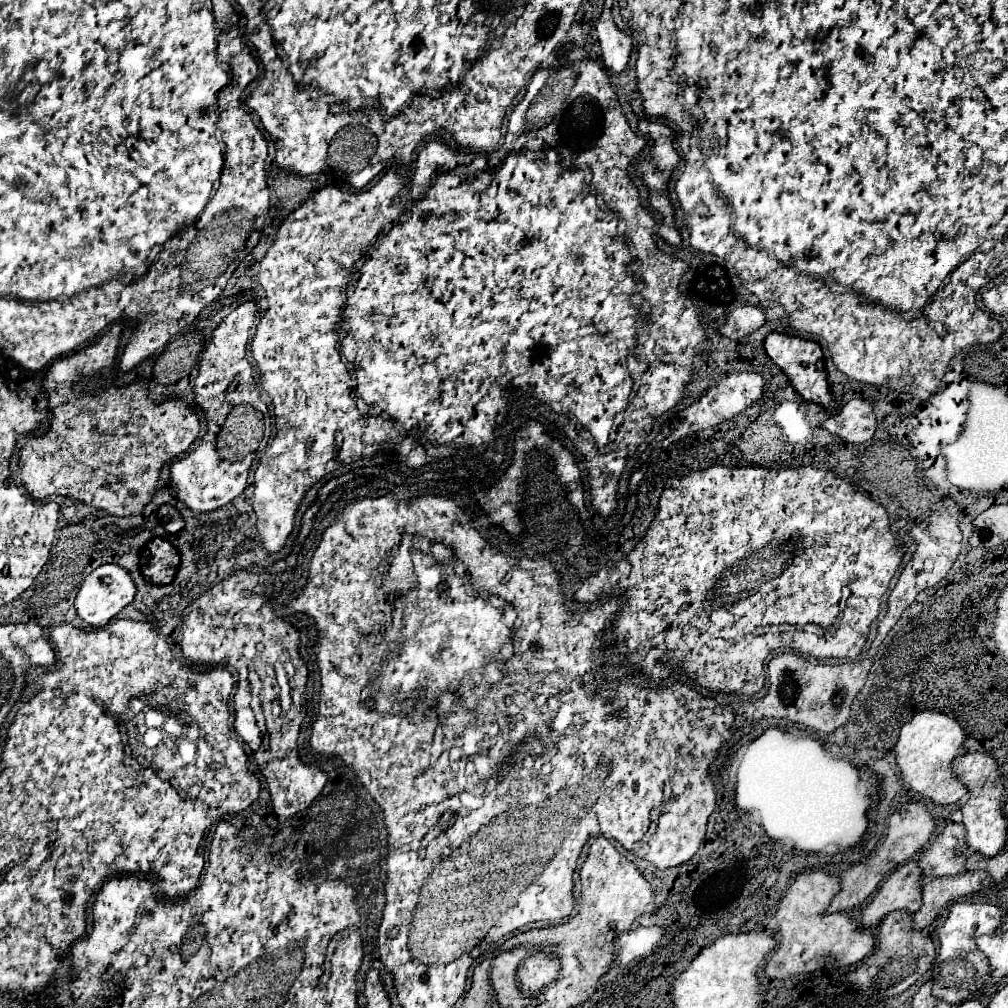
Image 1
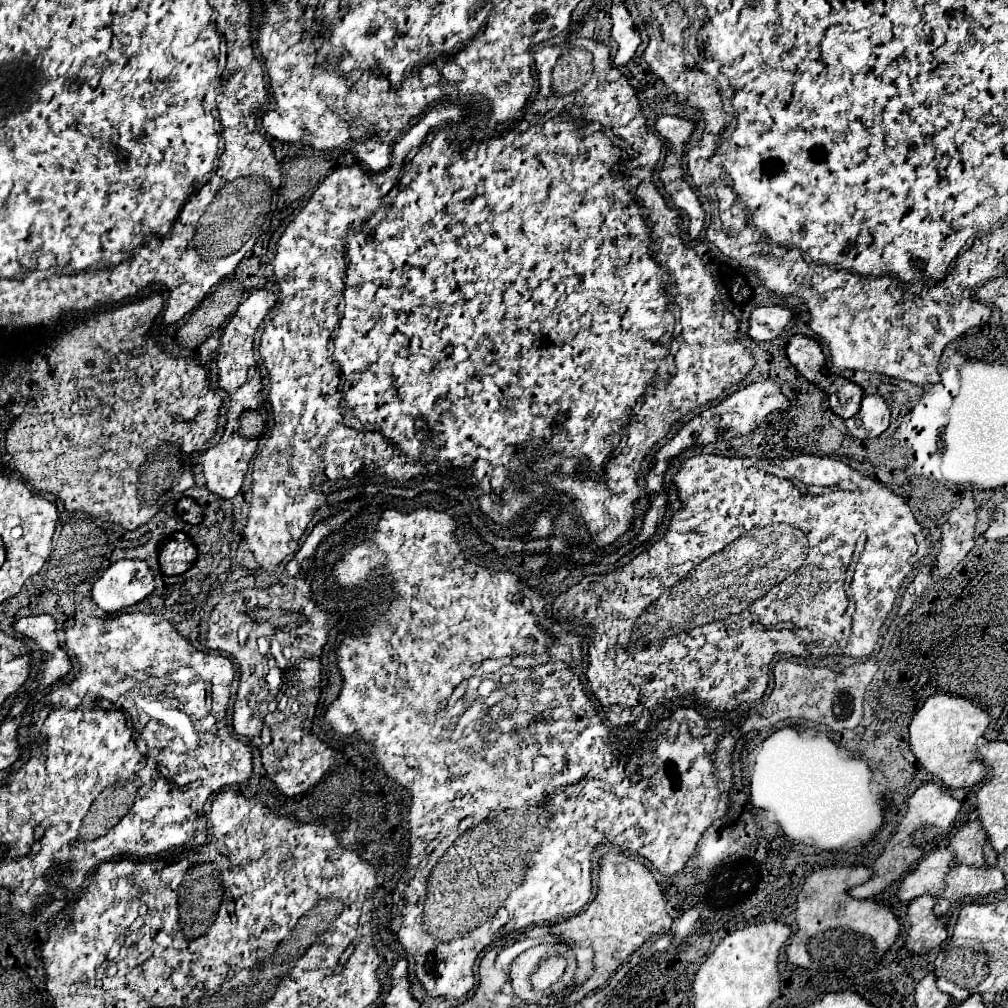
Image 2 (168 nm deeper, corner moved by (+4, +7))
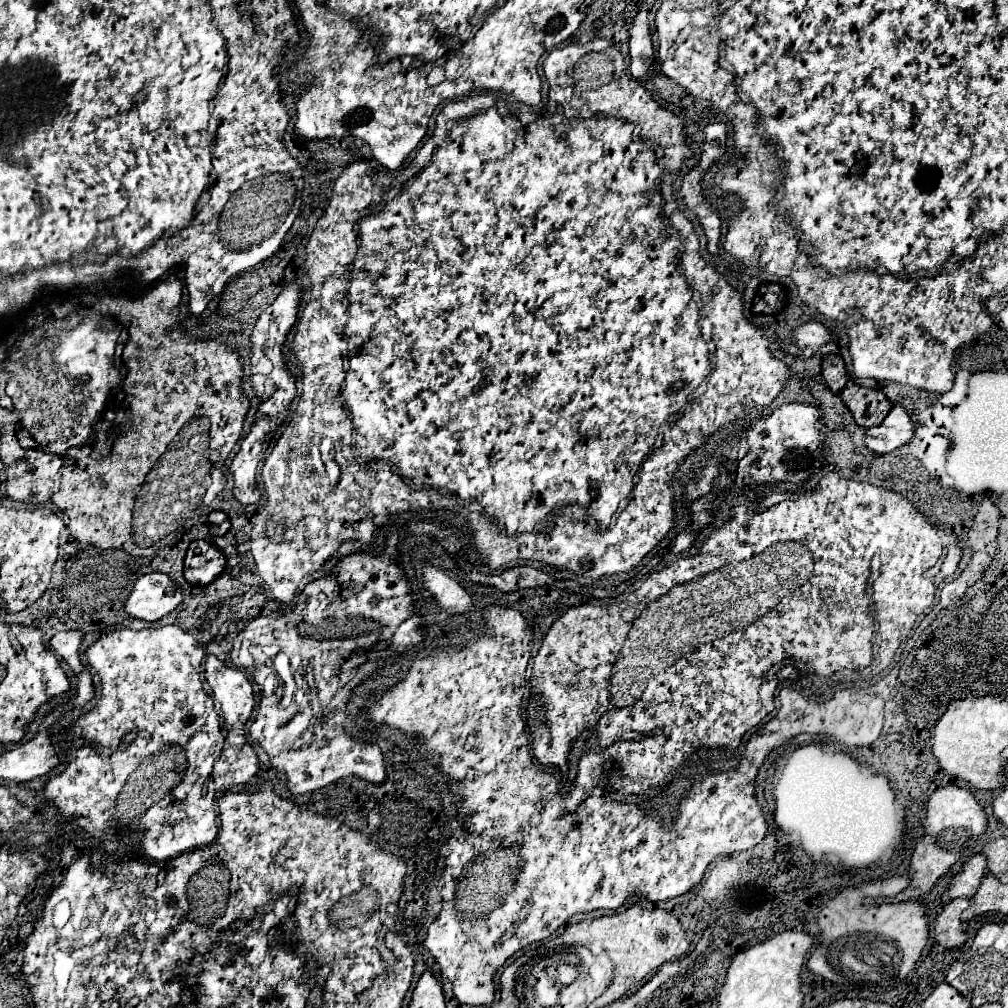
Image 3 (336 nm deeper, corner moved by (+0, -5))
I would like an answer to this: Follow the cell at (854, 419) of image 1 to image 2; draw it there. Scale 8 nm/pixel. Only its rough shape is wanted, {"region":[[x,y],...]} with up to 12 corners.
{"region":[[864,396],[844,420],[854,438],[876,438],[890,422],[882,396]]}

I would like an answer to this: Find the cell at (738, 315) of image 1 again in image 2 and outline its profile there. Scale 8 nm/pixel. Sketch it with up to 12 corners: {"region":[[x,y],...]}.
{"region":[[780,306],[750,312],[748,336],[770,340],[784,332],[792,312]]}

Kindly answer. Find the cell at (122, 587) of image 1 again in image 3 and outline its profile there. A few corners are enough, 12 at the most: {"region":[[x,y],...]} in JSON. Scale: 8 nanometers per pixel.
{"region":[[168,574],[136,580],[124,610],[156,622],[182,602]]}

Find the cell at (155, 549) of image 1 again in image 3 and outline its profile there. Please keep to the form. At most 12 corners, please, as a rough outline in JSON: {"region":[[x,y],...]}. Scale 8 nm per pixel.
{"region":[[208,540],[190,544],[184,576],[206,586],[224,572],[226,556]]}

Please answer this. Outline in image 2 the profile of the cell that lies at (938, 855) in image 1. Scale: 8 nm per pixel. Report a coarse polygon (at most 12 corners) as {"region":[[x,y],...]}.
{"region":[[980,822],[962,824],[948,848],[956,864],[986,866]]}

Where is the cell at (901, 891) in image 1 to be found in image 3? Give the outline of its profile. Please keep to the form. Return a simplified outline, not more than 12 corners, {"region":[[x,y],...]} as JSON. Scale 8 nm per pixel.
{"region":[[986,856],[966,862],[948,890],[950,898],[972,898],[988,876]]}

